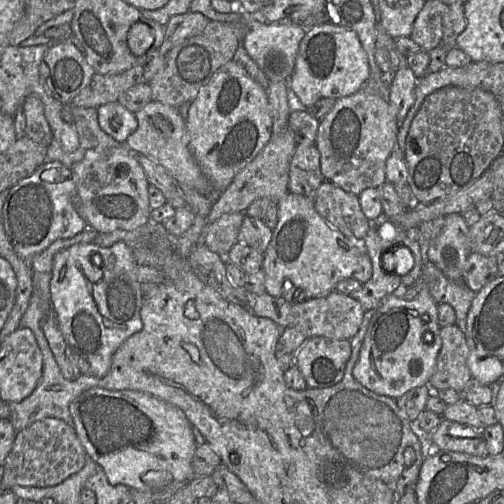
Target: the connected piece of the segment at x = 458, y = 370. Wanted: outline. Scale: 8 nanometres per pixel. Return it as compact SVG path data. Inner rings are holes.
M453 324L442 327L440 336L442 345L428 384L432 390L453 389L462 392L472 378L467 363L469 347L465 334Z

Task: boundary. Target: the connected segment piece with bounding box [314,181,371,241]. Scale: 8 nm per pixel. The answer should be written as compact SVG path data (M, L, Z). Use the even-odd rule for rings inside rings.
M328 181L319 186L314 206L332 228L349 239L362 241L370 229L371 221L362 212L358 196Z

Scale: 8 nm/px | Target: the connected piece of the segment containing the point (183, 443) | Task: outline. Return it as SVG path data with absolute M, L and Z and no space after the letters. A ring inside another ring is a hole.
M94 387L75 398L69 410L74 430L87 456L104 470L111 485L153 491L142 479L148 471L165 471L171 476L170 482L185 482L194 477L192 459L198 445L191 423L176 406L144 392Z

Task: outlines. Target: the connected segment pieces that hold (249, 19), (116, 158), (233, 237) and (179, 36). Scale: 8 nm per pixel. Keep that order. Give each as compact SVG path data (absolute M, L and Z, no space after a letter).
M242 11L242 16L246 23L246 34L242 43L248 55L265 74L269 82L287 81L289 83L299 44L307 29L291 21L266 22L259 12L248 13Z
M128 146L90 149L81 161L70 168L77 186L77 210L88 226L98 232L133 230L150 220L149 182L134 153Z
M233 212L221 215L207 226L203 244L211 251L226 256L238 242L238 234L245 217L245 212Z
M186 12L172 17L164 28L164 39L158 52L167 53L186 39L198 35L209 21L208 18L198 12Z

